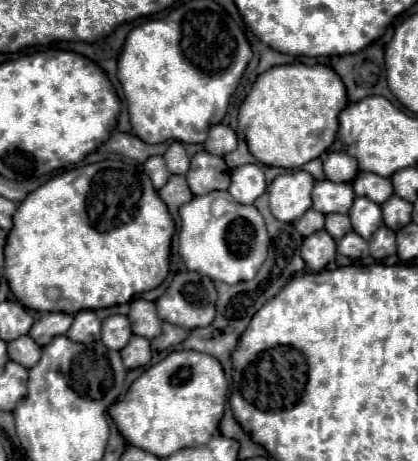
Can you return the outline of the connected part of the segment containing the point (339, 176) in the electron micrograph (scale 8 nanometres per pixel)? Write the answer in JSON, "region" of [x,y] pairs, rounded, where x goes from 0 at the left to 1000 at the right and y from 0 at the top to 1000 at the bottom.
{"region":[[[782,330],[773,343],[773,369],[792,395],[840,395],[859,373],[859,360],[830,330]]]}

